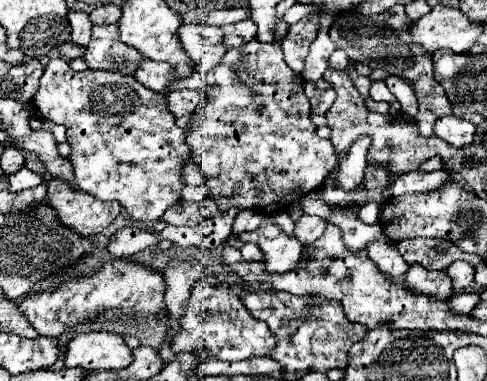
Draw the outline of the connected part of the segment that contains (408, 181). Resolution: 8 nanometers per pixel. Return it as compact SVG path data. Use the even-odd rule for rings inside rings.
M435 170L435 172L407 172L395 178L395 182L391 184L391 194L393 196L401 196L407 192L431 192L435 188L441 188L447 180L451 180L451 176L445 170Z

